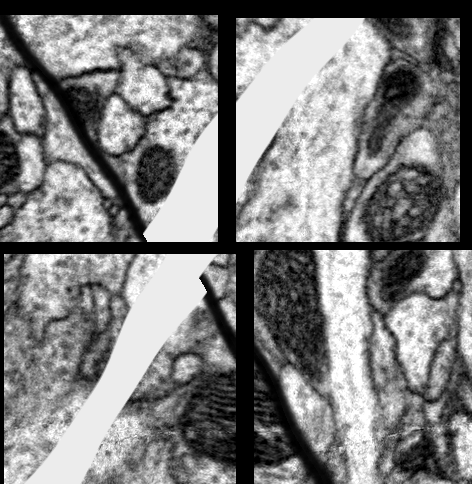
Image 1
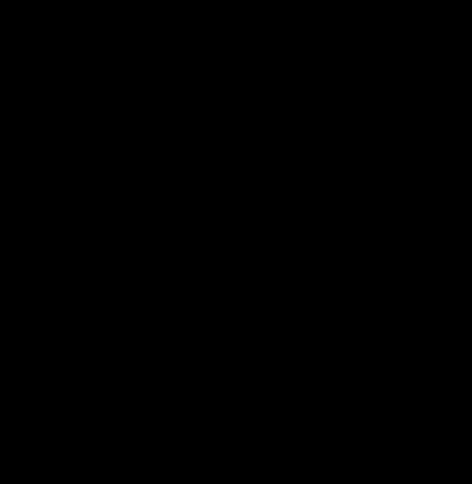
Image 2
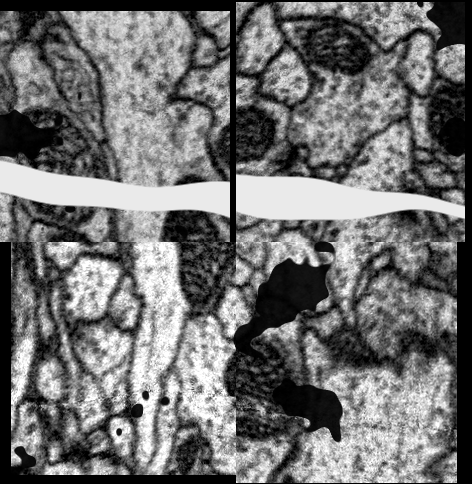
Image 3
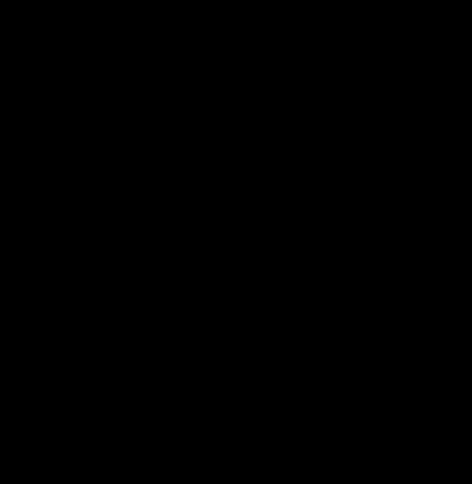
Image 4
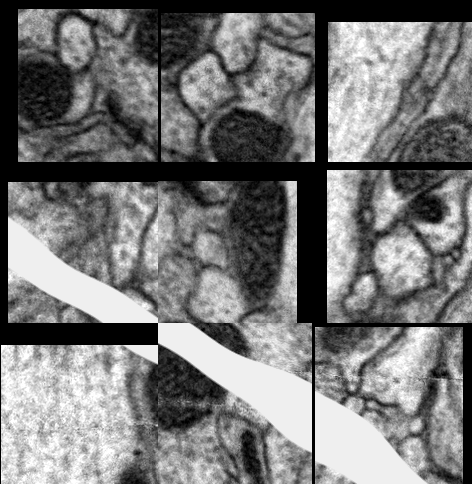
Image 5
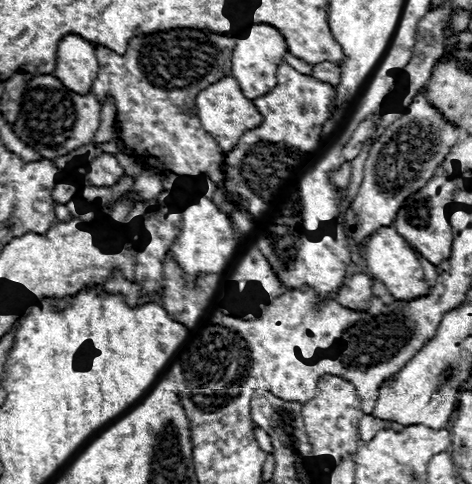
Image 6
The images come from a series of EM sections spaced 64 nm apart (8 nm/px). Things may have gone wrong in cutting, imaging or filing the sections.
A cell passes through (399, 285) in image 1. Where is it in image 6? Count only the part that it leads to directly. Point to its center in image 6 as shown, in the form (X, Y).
(424, 223)

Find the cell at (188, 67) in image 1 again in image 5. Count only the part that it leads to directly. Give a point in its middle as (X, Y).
(306, 44)

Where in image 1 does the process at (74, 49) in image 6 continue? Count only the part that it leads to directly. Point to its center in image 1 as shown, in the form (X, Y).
(27, 108)

